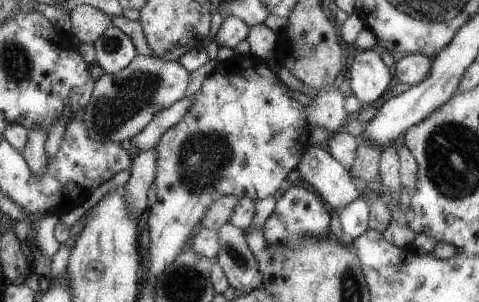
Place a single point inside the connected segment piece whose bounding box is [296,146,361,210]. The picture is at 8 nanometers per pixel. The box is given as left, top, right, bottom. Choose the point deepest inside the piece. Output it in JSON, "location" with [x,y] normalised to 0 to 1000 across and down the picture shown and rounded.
{"location":[689,593]}

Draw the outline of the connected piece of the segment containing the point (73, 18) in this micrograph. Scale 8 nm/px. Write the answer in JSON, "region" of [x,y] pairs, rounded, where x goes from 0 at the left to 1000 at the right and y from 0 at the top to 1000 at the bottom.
{"region":[[[165,13],[157,26],[144,33],[142,53],[146,56],[146,119],[157,119],[165,142],[196,142],[203,136],[217,99],[232,79],[230,60],[215,46],[209,33],[194,26],[180,13]]]}

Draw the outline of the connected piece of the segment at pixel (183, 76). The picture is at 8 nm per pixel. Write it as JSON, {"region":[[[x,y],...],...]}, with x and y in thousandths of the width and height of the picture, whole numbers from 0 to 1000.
{"region":[[[286,182],[278,202],[269,205],[259,228],[244,242],[217,242],[198,268],[198,291],[184,344],[171,358],[171,394],[182,430],[184,454],[194,467],[232,467],[257,477],[276,450],[290,440],[317,391],[349,361],[363,338],[382,321],[382,305],[395,272],[395,242],[374,215],[370,202],[342,202],[324,185]]]}

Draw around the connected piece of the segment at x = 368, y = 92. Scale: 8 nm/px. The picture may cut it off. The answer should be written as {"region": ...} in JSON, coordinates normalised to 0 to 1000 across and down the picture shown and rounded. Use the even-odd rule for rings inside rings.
{"region":[[[779,162],[756,166],[733,199],[729,262],[718,291],[727,308],[735,308],[758,354],[779,348],[779,331],[789,331],[800,305],[808,305],[804,291],[816,265],[812,228]]]}

